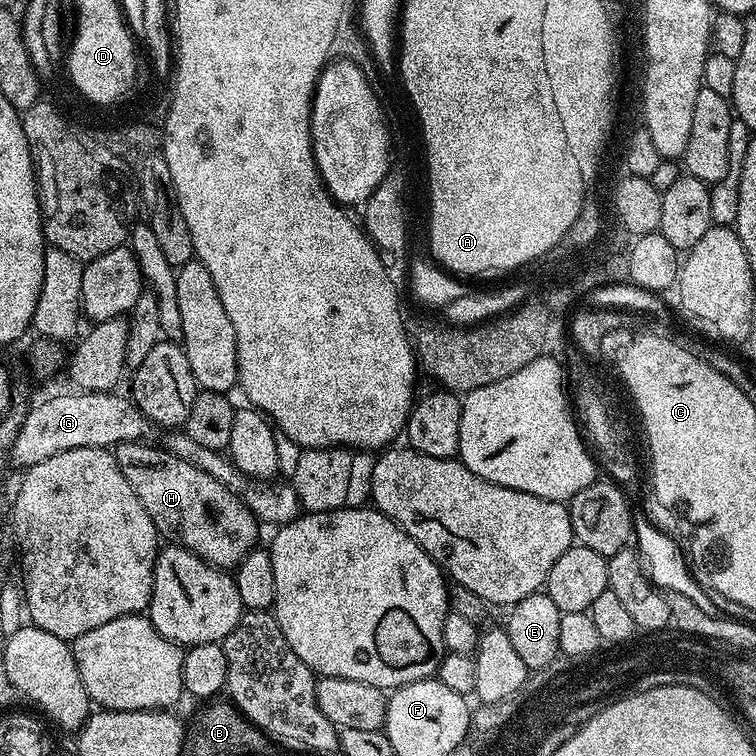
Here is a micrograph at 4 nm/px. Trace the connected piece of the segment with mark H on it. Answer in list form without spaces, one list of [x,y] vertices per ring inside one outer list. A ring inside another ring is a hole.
[[[148,442],[117,444],[114,455],[161,537],[179,541],[198,558],[225,570],[235,569],[245,554],[257,547],[256,535],[262,528],[255,514],[218,478],[210,478],[206,470],[190,466],[190,462],[172,456],[163,447],[151,448]]]

